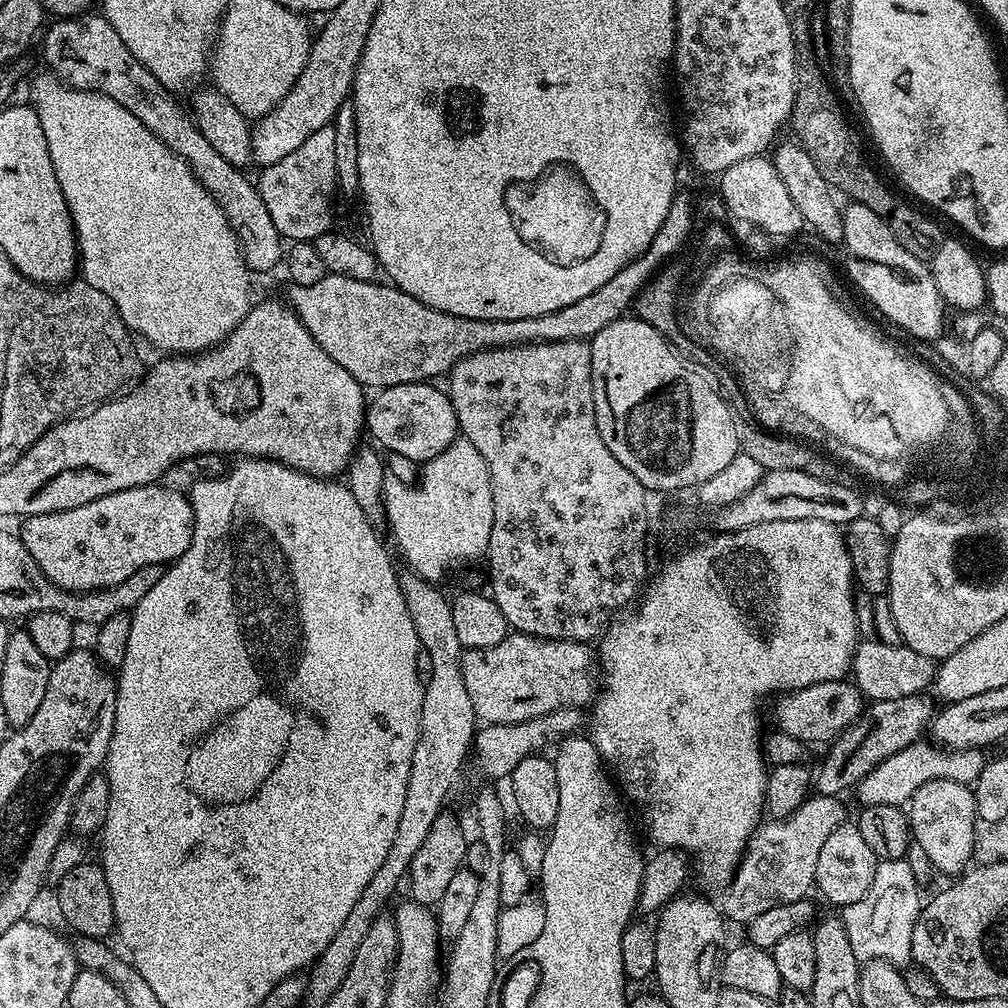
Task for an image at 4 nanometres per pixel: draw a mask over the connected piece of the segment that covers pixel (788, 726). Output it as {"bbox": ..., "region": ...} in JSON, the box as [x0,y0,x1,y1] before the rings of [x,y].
{"bbox":[772,679,866,745],"region":[[[847,679],[818,682],[814,686],[799,688],[796,692],[785,692],[775,697],[776,705],[772,708],[772,716],[776,719],[775,727],[779,731],[803,740],[805,745],[827,745],[840,733],[855,724],[856,719],[866,707],[865,697],[860,695],[855,683]]]}

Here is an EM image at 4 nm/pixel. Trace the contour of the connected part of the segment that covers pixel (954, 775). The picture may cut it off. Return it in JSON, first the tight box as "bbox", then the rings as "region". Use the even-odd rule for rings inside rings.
{"bbox":[854,738,986,807],"region":[[[921,738],[914,741],[906,750],[898,750],[898,754],[890,754],[886,762],[874,766],[866,778],[857,784],[854,796],[857,796],[863,807],[870,806],[904,806],[912,799],[912,795],[926,782],[935,780],[949,780],[969,786],[975,785],[978,774],[984,769],[986,763],[985,753],[978,748],[946,748],[935,742]]]}

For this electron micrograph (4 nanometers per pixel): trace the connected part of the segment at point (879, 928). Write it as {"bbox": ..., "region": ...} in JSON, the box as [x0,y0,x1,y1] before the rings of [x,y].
{"bbox":[842,859,921,966],"region":[[[907,859],[882,860],[874,870],[874,882],[870,890],[858,898],[858,902],[843,905],[842,919],[846,934],[850,937],[850,946],[857,960],[884,960],[888,964],[908,966],[913,963],[912,939],[914,926],[920,917],[921,881],[914,878]]]}

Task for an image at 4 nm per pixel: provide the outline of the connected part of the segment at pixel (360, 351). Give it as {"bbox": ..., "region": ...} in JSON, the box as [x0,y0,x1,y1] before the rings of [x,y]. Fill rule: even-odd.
{"bbox":[287,244,667,390],"region":[[[652,244],[643,256],[637,256],[626,265],[606,286],[598,286],[594,294],[562,306],[550,314],[538,318],[514,318],[513,320],[475,320],[458,318],[442,310],[434,310],[418,298],[406,294],[391,283],[359,280],[345,276],[327,275],[314,286],[289,287],[287,303],[296,317],[310,330],[314,342],[342,366],[350,370],[355,380],[365,389],[379,390],[403,384],[422,384],[443,377],[462,358],[488,348],[510,348],[521,344],[535,344],[549,340],[591,341],[610,322],[621,319],[624,312],[633,307],[636,295],[644,288],[654,273],[667,261],[661,244]]]}

